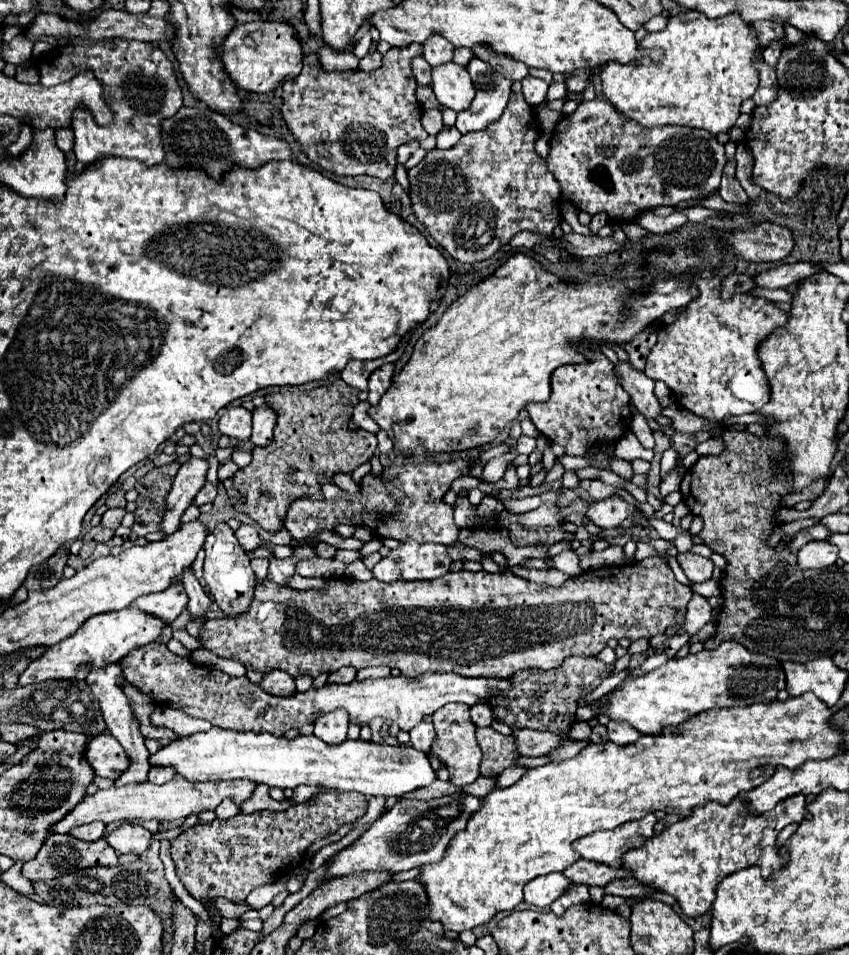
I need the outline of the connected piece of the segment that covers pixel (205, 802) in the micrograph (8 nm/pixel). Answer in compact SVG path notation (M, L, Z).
M176 774L168 784L156 786L152 782L138 782L132 786L112 786L108 790L98 790L96 794L84 796L80 806L68 814L68 818L56 822L50 832L54 834L70 834L72 828L90 824L94 820L100 820L104 824L116 822L116 820L158 820L158 822L172 822L178 818L188 818L190 814L200 814L204 810L216 810L216 806L224 798L232 798L236 804L242 804L246 798L252 796L256 784L248 780L208 780L208 782L188 782L186 778L180 778Z

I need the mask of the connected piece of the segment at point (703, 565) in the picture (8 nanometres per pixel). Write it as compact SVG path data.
M678 554L676 556L680 568L684 570L684 574L688 576L690 582L704 582L704 580L710 580L712 578L712 570L714 570L714 564L710 558L702 558L698 554Z

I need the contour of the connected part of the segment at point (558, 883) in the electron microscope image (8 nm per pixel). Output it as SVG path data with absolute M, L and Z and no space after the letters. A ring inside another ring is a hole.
M558 872L548 876L538 876L530 880L528 886L524 888L524 900L538 908L546 908L556 898L560 898L570 888L570 884L572 882L564 874L558 874Z

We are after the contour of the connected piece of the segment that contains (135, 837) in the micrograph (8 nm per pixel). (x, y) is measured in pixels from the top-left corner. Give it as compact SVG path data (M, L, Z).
M122 824L114 832L104 834L104 840L118 852L118 854L142 854L150 846L152 834L140 824Z

